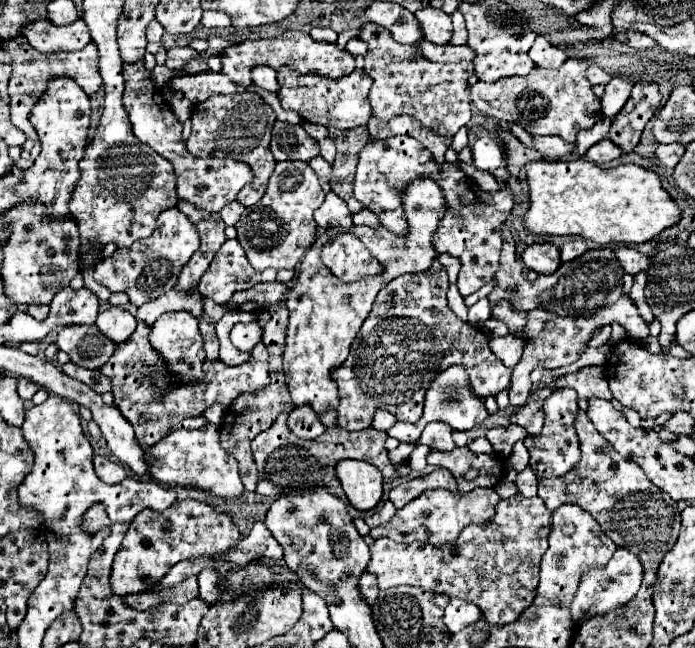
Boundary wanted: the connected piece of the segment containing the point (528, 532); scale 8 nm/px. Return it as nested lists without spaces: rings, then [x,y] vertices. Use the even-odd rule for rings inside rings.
[[[516,494],[498,502],[492,524],[488,524],[486,528],[478,528],[478,526],[464,528],[464,532],[454,544],[444,544],[444,546],[432,546],[426,542],[398,544],[390,538],[376,538],[374,544],[370,546],[372,558],[366,572],[376,576],[376,586],[380,590],[408,584],[430,592],[446,594],[450,598],[462,598],[462,600],[474,602],[482,610],[484,620],[490,626],[506,626],[518,620],[518,616],[534,602],[536,588],[538,588],[540,558],[548,548],[550,524],[552,524],[552,512],[538,496],[526,498],[522,494]]]

